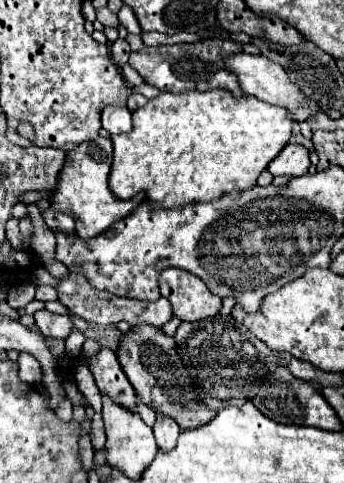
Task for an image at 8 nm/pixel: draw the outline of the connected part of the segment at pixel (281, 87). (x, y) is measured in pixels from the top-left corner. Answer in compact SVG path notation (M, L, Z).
M238 53L238 55L232 55L226 59L226 67L230 67L238 75L240 87L246 95L252 95L260 101L288 109L288 117L292 117L298 123L306 121L308 117L312 117L312 113L316 113L316 109L320 109L316 105L316 101L312 101L310 97L304 97L304 93L300 93L300 89L296 89L296 85L292 85L292 81L288 81L288 75L284 73L284 69L280 65L276 65L274 61L270 61L262 55Z

